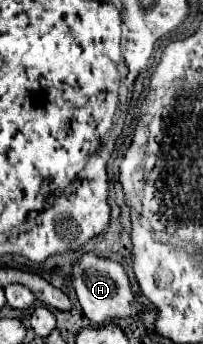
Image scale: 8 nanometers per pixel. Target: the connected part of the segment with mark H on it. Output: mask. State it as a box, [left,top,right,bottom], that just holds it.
[71,253,145,325]

